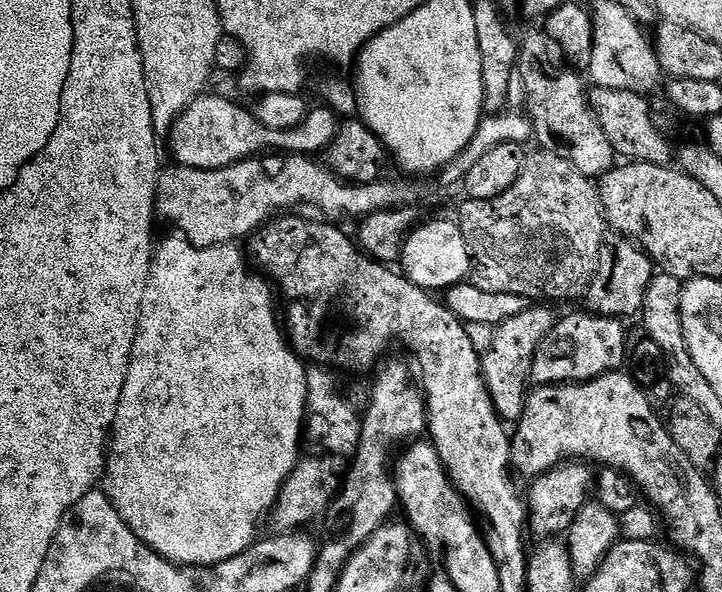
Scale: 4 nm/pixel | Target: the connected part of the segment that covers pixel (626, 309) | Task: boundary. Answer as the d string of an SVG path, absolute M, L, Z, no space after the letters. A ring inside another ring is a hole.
M619 235L605 239L600 245L600 255L596 261L596 271L588 282L587 311L598 316L614 316L617 318L634 317L641 311L643 298L648 292L648 284L654 275L652 259L643 248L633 241Z

